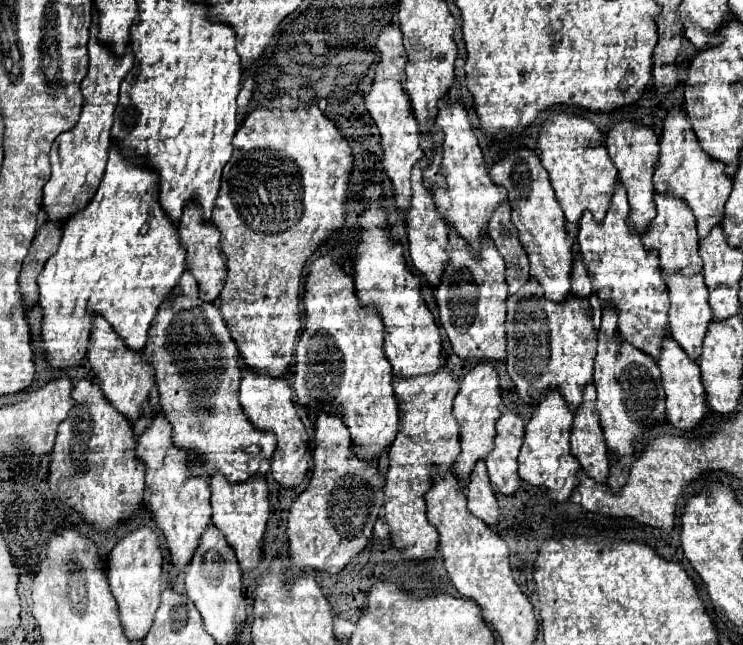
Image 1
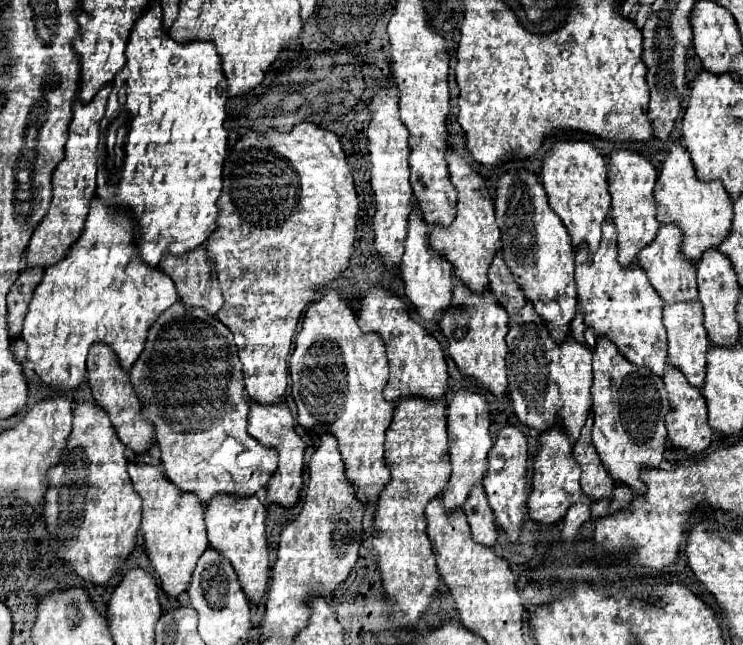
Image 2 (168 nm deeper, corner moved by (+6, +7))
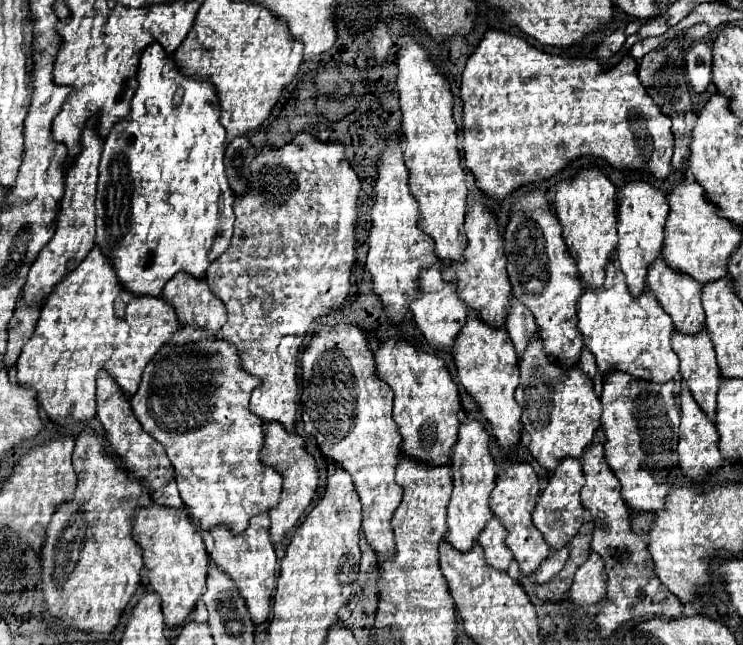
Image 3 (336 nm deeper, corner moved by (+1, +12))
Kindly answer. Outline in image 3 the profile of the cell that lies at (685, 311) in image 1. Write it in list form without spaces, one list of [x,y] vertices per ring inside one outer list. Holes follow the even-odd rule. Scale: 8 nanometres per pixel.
[[[706,326],[696,332],[696,334],[684,334],[674,330],[672,334],[672,350],[678,354],[680,358],[680,374],[682,378],[688,382],[688,388],[694,396],[694,400],[700,404],[700,408],[710,416],[710,420],[716,420],[716,392],[718,392],[718,380],[720,380],[720,368],[716,364],[716,356],[714,356],[714,346],[710,342],[708,330]]]

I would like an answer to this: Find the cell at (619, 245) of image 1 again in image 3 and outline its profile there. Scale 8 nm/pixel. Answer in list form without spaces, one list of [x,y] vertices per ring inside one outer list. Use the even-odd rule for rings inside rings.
[[[614,260],[606,264],[604,284],[600,288],[586,288],[582,292],[578,300],[578,320],[580,320],[578,328],[584,336],[584,344],[596,356],[596,364],[602,374],[608,374],[610,370],[622,370],[632,374],[634,378],[650,378],[654,382],[668,382],[678,374],[678,356],[670,346],[670,336],[674,330],[670,316],[662,310],[662,306],[658,306],[658,300],[654,298],[654,292],[650,288],[644,288],[640,296],[632,296]]]

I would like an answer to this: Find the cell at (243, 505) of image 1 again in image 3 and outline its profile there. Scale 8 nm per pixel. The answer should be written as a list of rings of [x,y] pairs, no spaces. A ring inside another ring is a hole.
[[[256,514],[250,520],[248,528],[240,534],[230,532],[228,526],[216,526],[210,530],[210,536],[214,540],[214,550],[212,550],[210,558],[214,560],[214,564],[224,568],[230,574],[230,578],[236,582],[240,594],[246,600],[250,618],[256,624],[264,622],[270,614],[270,596],[272,596],[274,584],[276,584],[276,554],[274,554],[274,546],[270,540],[268,514]]]

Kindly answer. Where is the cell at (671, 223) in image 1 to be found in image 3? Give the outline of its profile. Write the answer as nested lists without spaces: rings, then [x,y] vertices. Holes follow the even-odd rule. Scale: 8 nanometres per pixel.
[[[658,256],[650,268],[648,268],[648,278],[646,284],[652,288],[652,292],[656,294],[660,306],[672,316],[674,326],[686,334],[694,334],[704,326],[704,308],[702,308],[702,300],[700,300],[700,292],[702,292],[702,284],[698,280],[694,280],[692,276],[678,272],[674,268],[670,268],[666,264],[666,260],[662,256]]]

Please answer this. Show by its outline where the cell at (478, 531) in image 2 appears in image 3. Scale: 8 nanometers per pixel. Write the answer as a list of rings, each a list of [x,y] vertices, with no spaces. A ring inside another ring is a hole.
[[[492,516],[486,522],[484,530],[480,532],[478,542],[484,548],[486,562],[498,570],[508,570],[512,560],[512,552],[504,540],[506,540],[506,528],[496,520],[496,516]]]

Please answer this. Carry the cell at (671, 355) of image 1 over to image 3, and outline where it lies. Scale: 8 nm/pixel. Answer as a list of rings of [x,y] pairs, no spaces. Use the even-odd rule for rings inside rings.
[[[682,380],[682,392],[680,392],[680,412],[682,412],[682,424],[680,424],[680,442],[678,442],[678,456],[680,456],[680,468],[684,474],[696,478],[706,476],[710,470],[716,470],[724,464],[724,458],[718,450],[718,430],[716,424],[702,412],[698,402],[694,402],[686,380]]]

